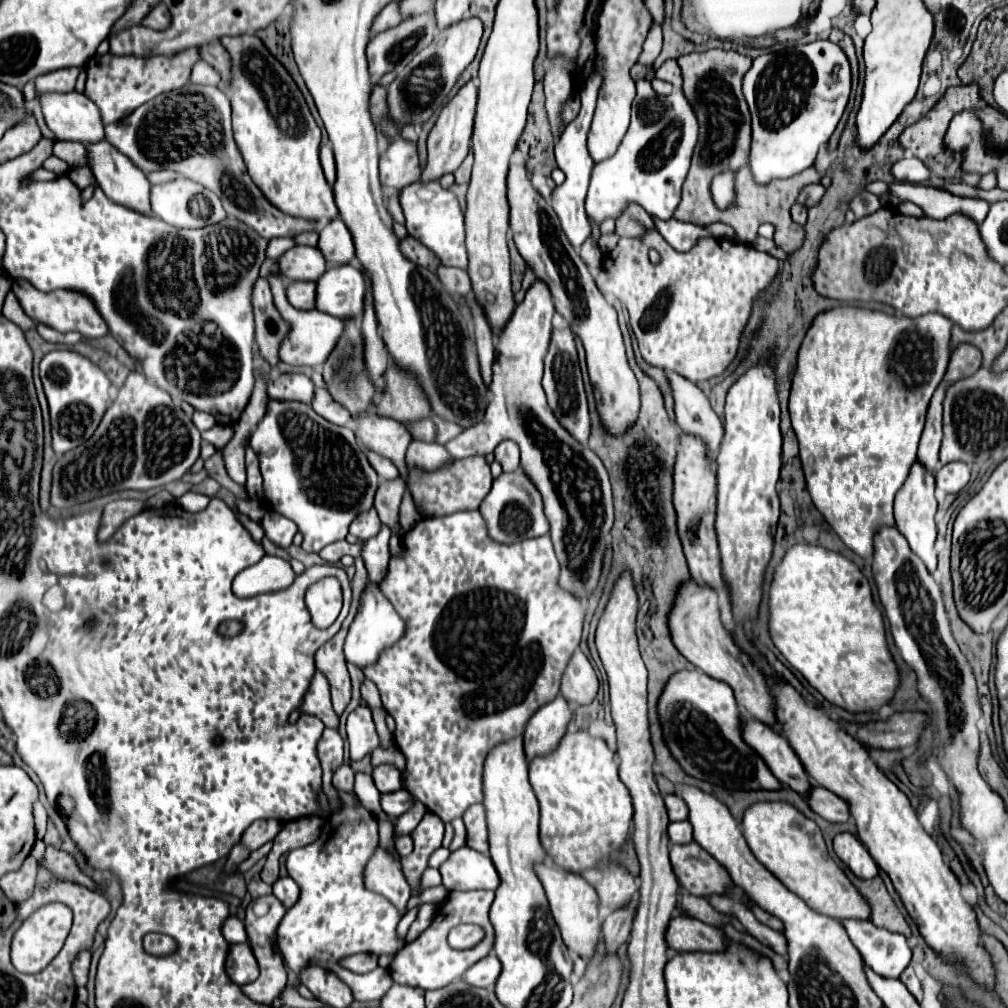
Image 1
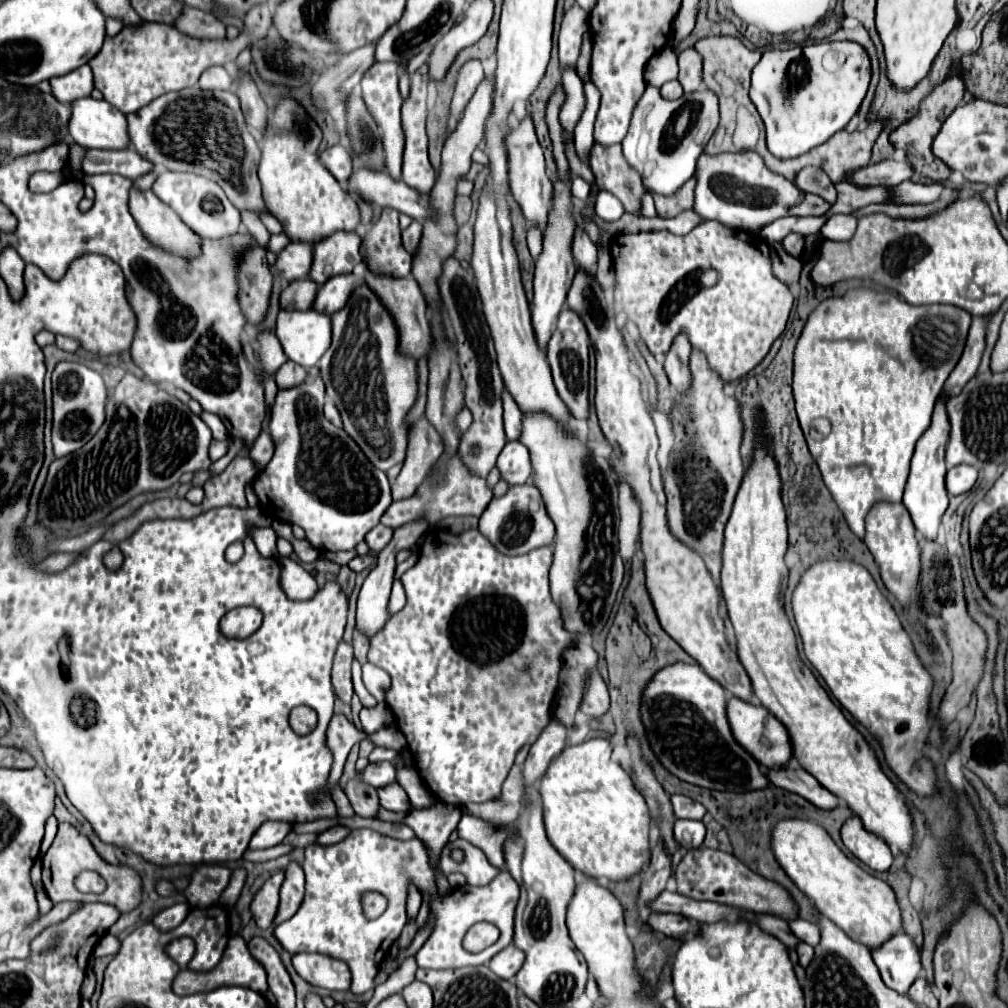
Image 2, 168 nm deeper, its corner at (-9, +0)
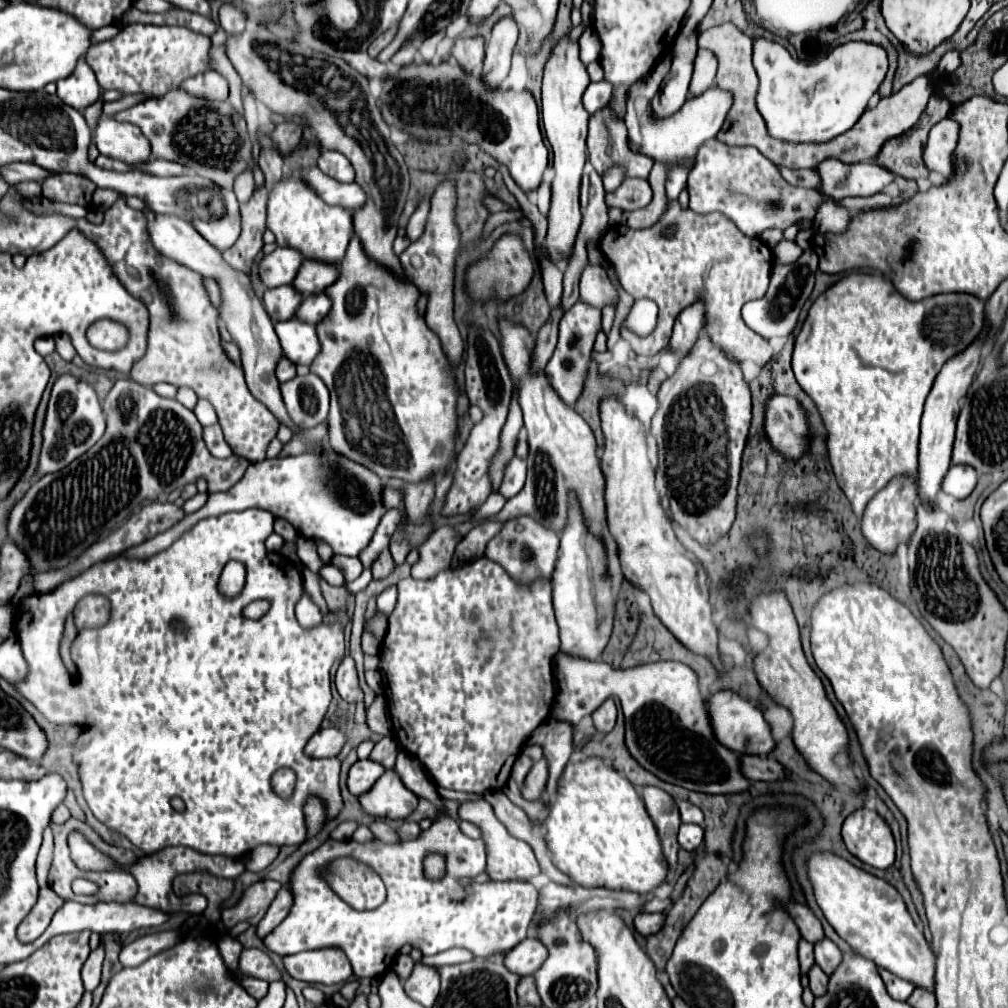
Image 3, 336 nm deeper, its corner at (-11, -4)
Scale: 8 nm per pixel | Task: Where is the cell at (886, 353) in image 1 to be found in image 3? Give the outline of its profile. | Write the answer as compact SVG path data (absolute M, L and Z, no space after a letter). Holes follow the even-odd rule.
M851 272L843 276L839 282L829 286L809 308L809 314L803 322L803 328L795 340L795 350L793 350L793 372L801 388L815 400L829 438L827 438L827 448L829 448L829 460L833 464L833 472L837 476L837 482L845 496L851 500L853 512L861 518L867 502L889 484L891 478L895 476L915 476L917 474L917 440L919 440L919 422L921 422L921 412L925 398L933 386L935 376L939 374L941 366L961 350L965 350L981 332L983 328L983 312L985 312L985 300L977 300L977 296L965 296L965 294L941 294L941 296L929 296L919 302L905 300L891 284L891 280L883 278L881 274L861 274L861 272Z

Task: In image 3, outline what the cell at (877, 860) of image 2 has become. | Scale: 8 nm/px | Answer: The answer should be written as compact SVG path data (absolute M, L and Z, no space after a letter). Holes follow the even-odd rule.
M859 808L843 822L847 850L873 868L889 868L895 862L895 840L889 824L877 810Z

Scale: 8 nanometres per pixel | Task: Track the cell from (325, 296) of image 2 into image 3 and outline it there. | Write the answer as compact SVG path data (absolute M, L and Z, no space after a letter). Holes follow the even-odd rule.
M315 294L315 296L303 298L303 304L295 312L295 316L301 316L307 324L317 324L327 316L329 308L331 308L331 300L325 294Z

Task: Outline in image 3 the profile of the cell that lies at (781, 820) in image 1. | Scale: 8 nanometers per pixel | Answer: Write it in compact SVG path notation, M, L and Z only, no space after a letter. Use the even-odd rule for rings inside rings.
M827 852L809 858L809 880L825 918L857 954L895 976L903 976L917 988L933 990L935 956L931 944L915 926L903 898L889 882Z

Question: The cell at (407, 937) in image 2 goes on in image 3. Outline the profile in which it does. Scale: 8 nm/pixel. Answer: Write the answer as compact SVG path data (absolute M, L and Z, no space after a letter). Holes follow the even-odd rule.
M401 954L397 960L395 960L395 964L393 964L393 970L399 974L399 978L405 982L407 978L409 978L409 974L411 974L411 970L413 970L413 960L411 960L411 956L405 956L405 954Z

